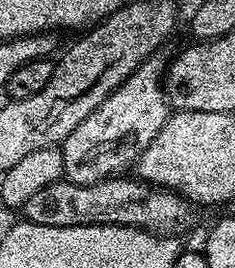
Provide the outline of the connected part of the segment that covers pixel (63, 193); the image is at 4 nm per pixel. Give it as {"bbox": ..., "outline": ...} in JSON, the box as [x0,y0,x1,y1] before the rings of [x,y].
{"bbox":[22,177,193,236],"outline":[[[113,177],[103,183],[70,183],[60,178],[56,183],[38,189],[22,208],[23,218],[38,225],[73,227],[109,223],[119,227],[140,227],[158,235],[179,236],[192,223],[193,204],[183,199],[176,191],[164,187],[153,187],[139,177]]]}

